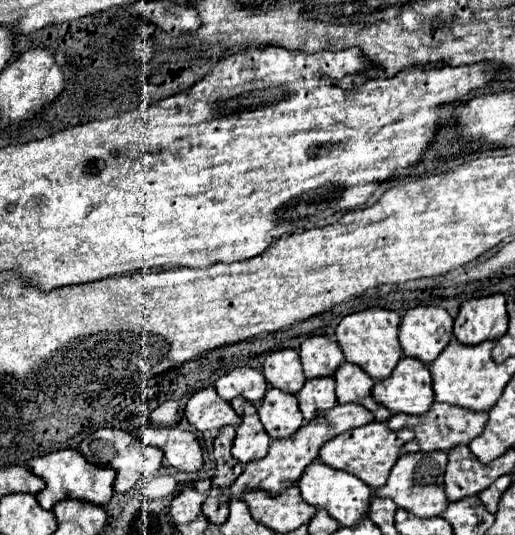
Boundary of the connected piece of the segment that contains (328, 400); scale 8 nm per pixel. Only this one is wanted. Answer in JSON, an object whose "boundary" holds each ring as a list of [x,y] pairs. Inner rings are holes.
{"boundary":[[[325,376],[325,380],[307,380],[297,398],[305,422],[313,420],[319,412],[333,408],[337,404],[333,376]]]}

